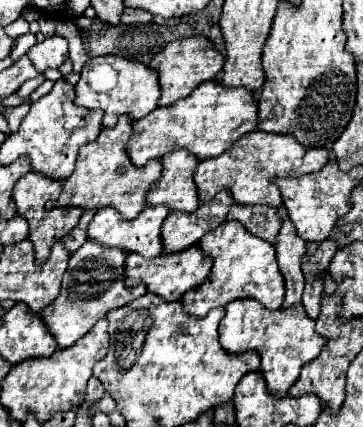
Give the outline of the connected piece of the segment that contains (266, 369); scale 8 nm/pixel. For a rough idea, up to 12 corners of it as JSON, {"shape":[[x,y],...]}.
{"shape":[[228,303],[226,351],[258,351],[270,393],[286,395],[324,337],[302,303]]}

